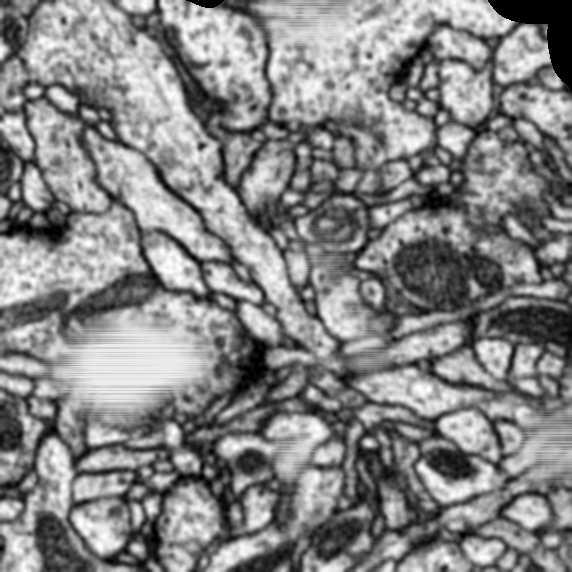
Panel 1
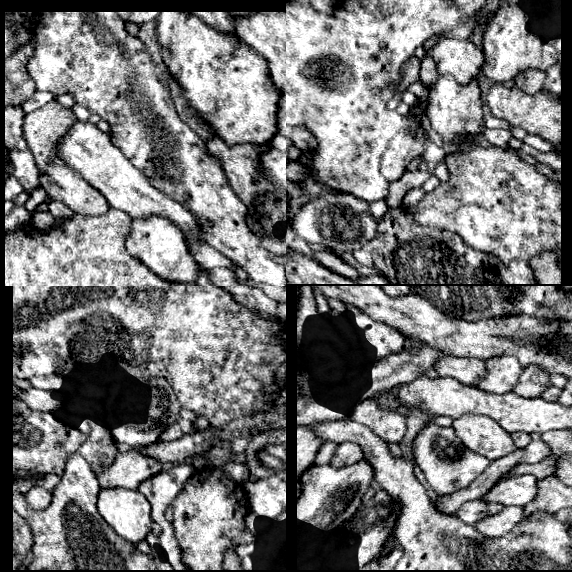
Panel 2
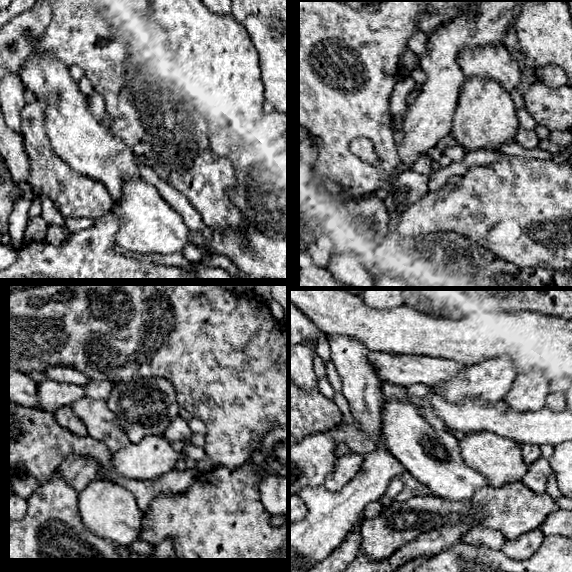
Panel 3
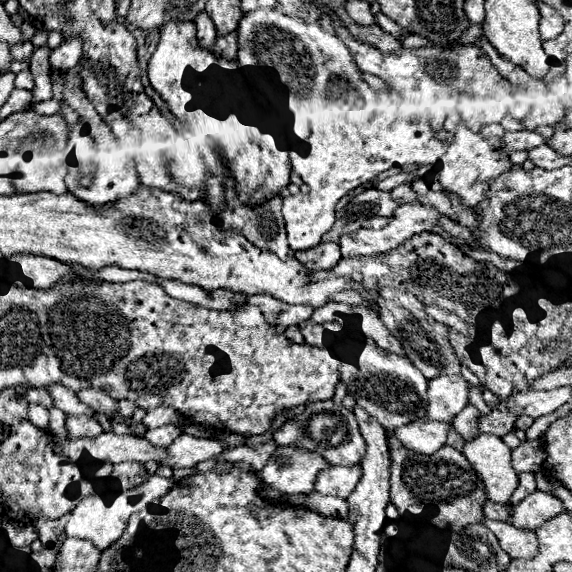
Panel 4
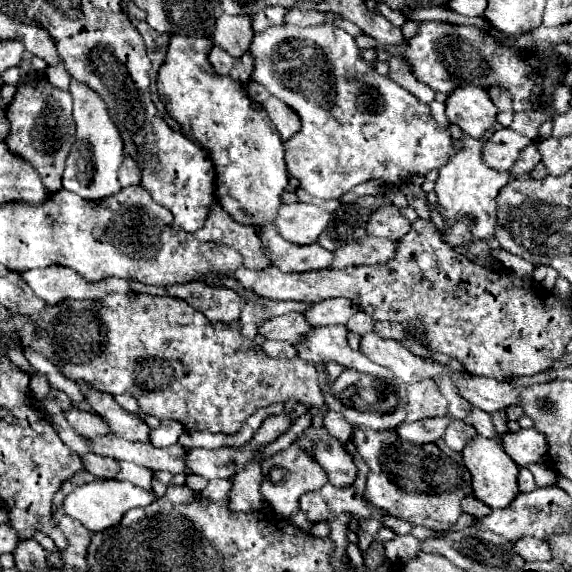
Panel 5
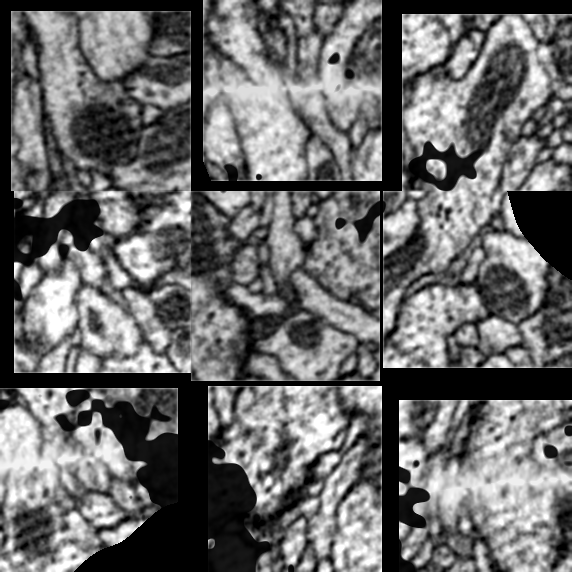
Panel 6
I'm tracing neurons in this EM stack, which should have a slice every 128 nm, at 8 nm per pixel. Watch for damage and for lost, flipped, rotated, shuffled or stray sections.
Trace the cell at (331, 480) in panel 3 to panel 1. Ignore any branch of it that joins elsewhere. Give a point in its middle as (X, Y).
(332, 454)

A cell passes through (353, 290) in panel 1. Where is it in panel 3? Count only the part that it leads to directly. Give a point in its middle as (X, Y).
(360, 383)

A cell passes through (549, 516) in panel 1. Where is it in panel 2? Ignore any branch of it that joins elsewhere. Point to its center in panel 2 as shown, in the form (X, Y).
(515, 490)

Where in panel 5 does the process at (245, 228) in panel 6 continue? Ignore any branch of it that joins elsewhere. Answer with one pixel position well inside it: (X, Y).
(141, 477)

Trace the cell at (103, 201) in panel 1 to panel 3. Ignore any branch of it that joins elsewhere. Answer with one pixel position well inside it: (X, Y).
(77, 197)

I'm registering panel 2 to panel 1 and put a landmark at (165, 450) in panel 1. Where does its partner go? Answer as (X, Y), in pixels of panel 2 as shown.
(178, 446)

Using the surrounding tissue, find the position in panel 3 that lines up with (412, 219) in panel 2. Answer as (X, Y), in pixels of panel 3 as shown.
(423, 219)

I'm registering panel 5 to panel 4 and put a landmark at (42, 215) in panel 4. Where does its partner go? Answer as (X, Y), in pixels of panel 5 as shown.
(50, 222)

